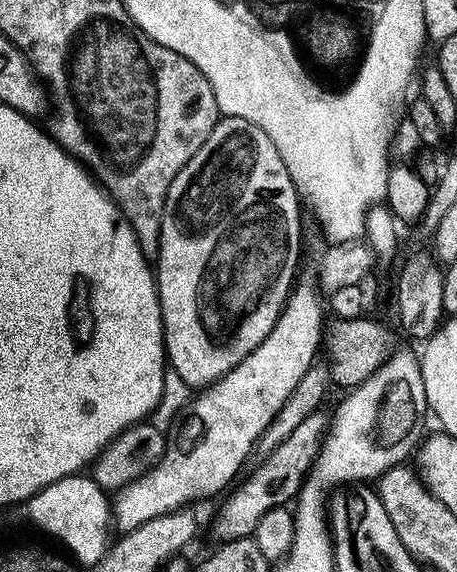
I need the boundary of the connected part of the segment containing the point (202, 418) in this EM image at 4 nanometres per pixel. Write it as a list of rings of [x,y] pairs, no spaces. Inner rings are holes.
[[[316,286],[299,288],[289,295],[266,342],[188,404],[160,461],[115,493],[110,507],[115,527],[120,527],[121,533],[142,526],[142,522],[150,522],[150,518],[187,509],[195,500],[215,492],[223,493],[241,475],[244,459],[259,445],[260,435],[270,426],[278,410],[282,410],[286,398],[294,394],[294,386],[302,382],[302,374],[317,363],[316,351],[319,353],[322,348],[326,331],[326,304],[320,301],[322,292]]]

